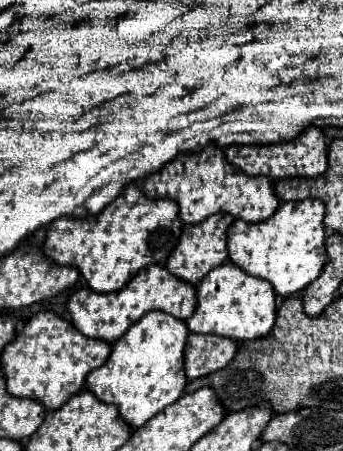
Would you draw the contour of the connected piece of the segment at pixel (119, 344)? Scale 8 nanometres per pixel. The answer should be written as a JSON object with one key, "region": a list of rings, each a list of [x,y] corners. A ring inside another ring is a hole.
{"region":[[[151,311],[133,323],[121,339],[111,345],[107,363],[87,375],[87,389],[103,403],[115,405],[119,415],[133,427],[145,425],[153,415],[175,403],[187,385],[183,373],[183,351],[187,343],[187,327],[183,321],[163,311]]]}

